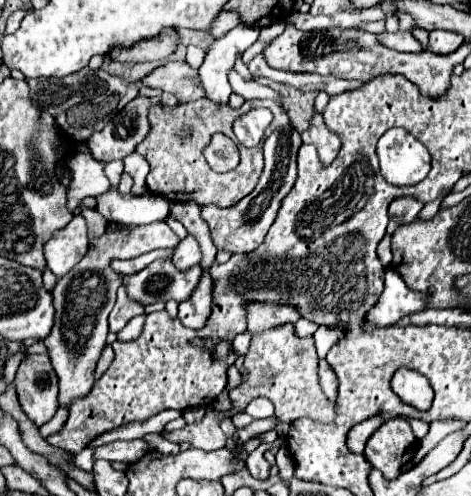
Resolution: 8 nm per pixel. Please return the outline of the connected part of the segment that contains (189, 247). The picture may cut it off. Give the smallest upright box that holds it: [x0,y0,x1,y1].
[174,233,202,269]

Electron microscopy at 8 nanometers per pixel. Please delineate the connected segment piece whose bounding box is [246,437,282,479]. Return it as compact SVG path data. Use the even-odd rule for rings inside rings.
M279 437L273 443L261 443L258 449L254 449L246 459L246 469L252 473L254 479L268 479L270 475L270 463L264 459L264 451L271 448L280 448L282 439Z

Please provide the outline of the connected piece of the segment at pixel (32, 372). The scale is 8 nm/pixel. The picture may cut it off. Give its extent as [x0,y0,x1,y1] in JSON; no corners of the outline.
[14,355,58,427]

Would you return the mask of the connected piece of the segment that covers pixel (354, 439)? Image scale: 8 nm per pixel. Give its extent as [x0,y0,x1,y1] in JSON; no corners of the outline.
[348,415,390,453]

